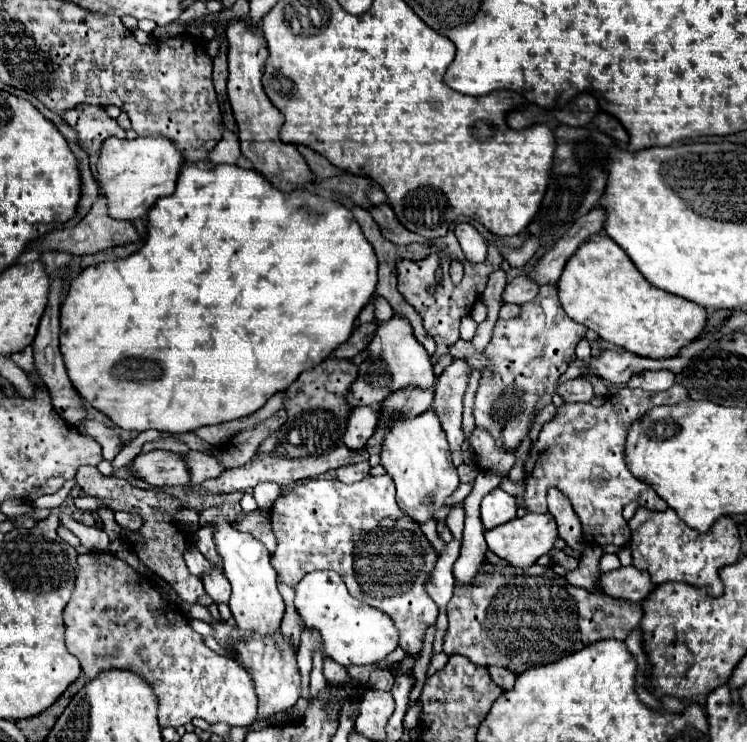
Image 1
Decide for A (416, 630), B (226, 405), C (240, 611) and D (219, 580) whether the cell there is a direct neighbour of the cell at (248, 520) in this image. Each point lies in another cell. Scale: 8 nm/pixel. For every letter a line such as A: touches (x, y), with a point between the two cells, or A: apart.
A: touches (272, 532)
B: apart
C: touches (256, 538)
D: apart

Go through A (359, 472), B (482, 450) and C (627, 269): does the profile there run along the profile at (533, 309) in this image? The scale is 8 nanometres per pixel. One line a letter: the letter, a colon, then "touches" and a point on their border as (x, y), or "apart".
A: apart
B: touches (493, 438)
C: touches (565, 311)

